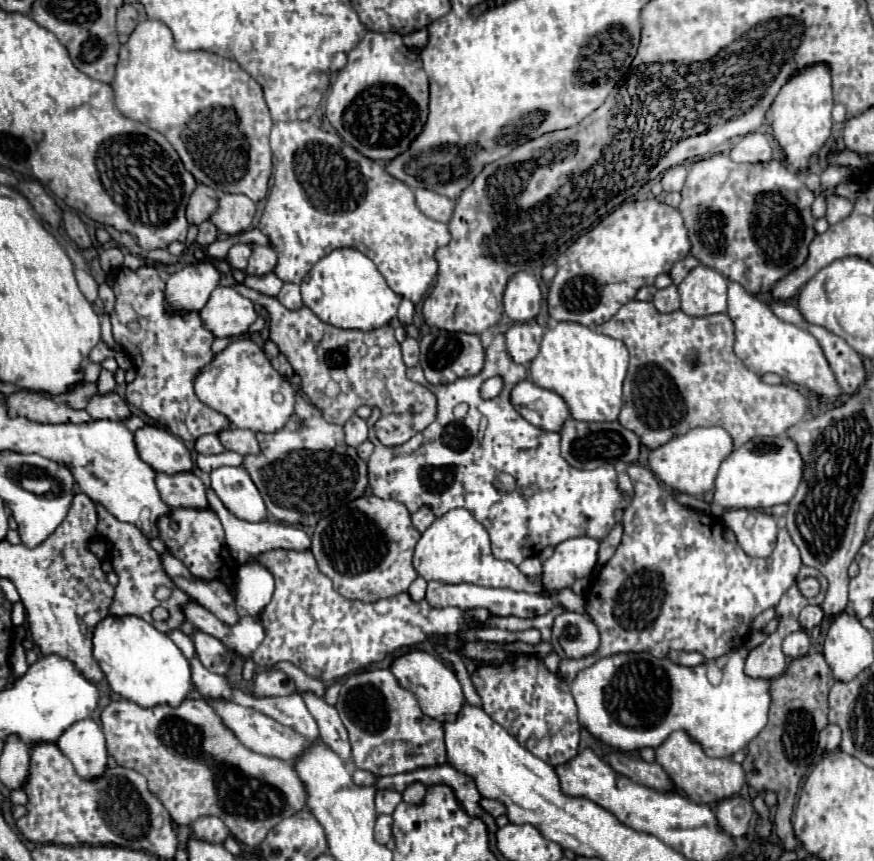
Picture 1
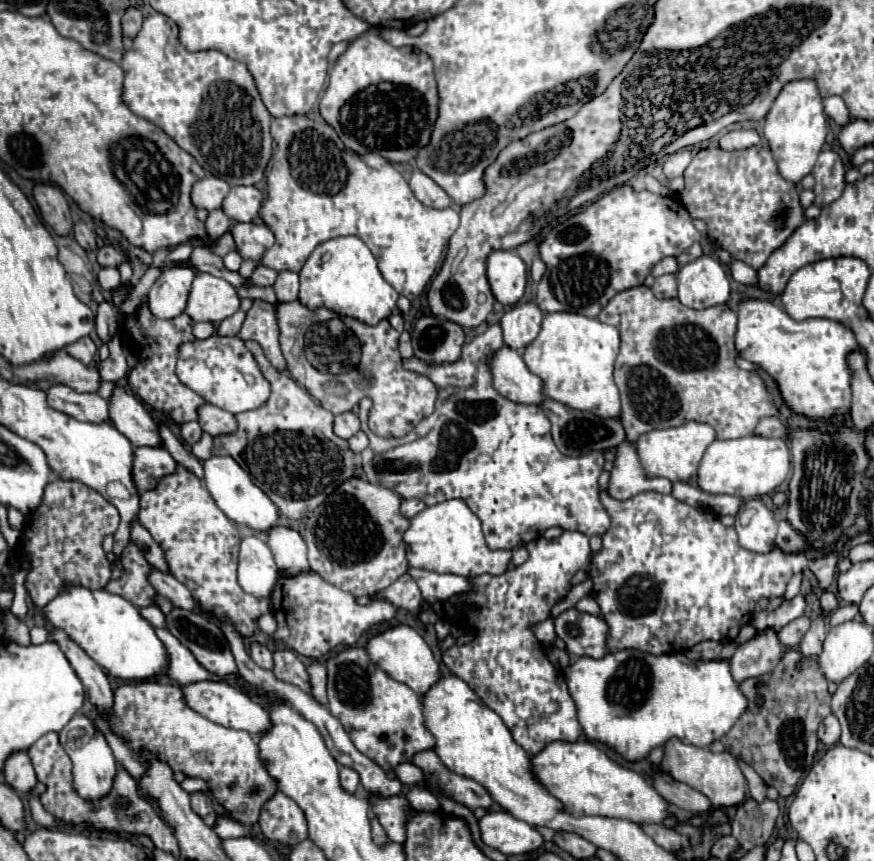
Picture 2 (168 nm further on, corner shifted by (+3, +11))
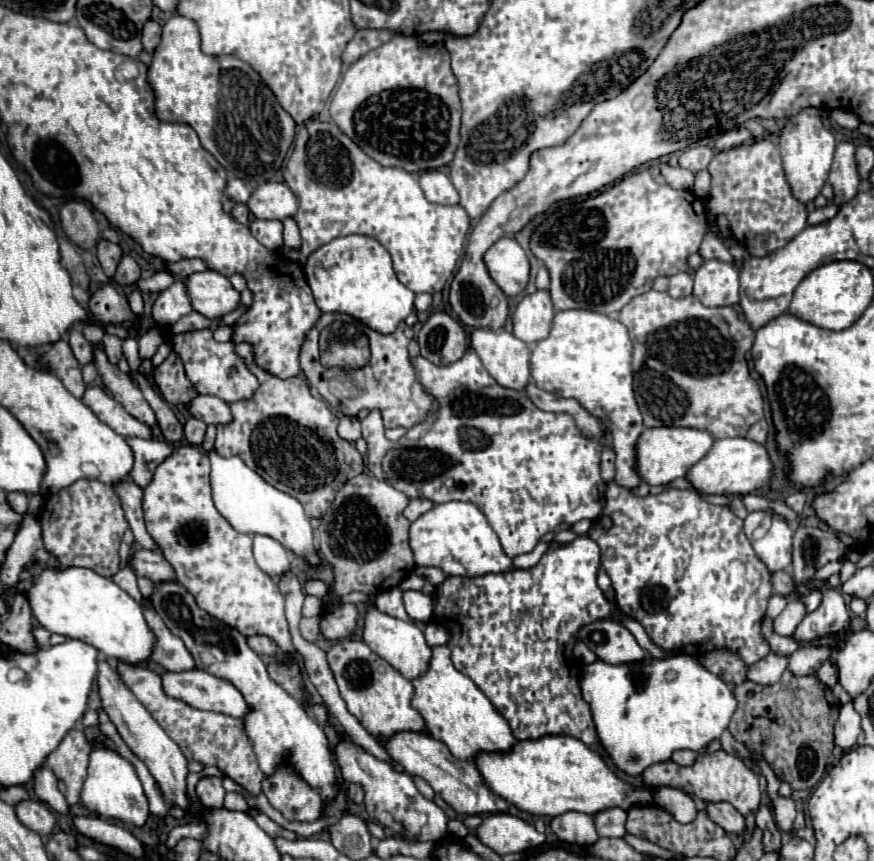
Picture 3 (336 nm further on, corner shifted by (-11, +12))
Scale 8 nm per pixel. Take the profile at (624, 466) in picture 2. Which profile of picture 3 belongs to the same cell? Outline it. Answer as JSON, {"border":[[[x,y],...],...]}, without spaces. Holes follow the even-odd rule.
{"border":[[[572,309],[572,311],[558,311],[552,321],[552,331],[546,339],[538,341],[530,365],[532,365],[532,379],[538,387],[562,395],[564,399],[578,399],[586,411],[592,415],[598,415],[606,427],[610,427],[612,435],[612,447],[616,453],[616,477],[614,481],[620,487],[634,489],[640,483],[640,477],[636,473],[636,439],[644,431],[642,425],[642,415],[634,399],[634,389],[632,389],[632,341],[630,341],[629,331],[618,321],[618,313],[614,315],[602,315],[596,311],[586,311],[586,309]]]}

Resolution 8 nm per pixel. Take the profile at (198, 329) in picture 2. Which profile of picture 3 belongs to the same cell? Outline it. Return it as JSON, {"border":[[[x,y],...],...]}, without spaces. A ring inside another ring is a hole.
{"border":[[[192,311],[190,315],[182,317],[178,323],[172,325],[172,333],[178,335],[178,333],[186,333],[186,331],[196,331],[196,329],[208,329],[212,323],[210,319],[206,319],[202,313],[198,311]]]}

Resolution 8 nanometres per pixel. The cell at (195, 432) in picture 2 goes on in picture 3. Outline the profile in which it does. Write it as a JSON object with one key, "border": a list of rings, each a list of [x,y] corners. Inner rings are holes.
{"border":[[[190,417],[190,419],[184,423],[184,437],[186,437],[188,443],[192,443],[192,445],[200,445],[200,443],[202,443],[204,431],[206,431],[206,423],[202,423],[200,419]]]}

